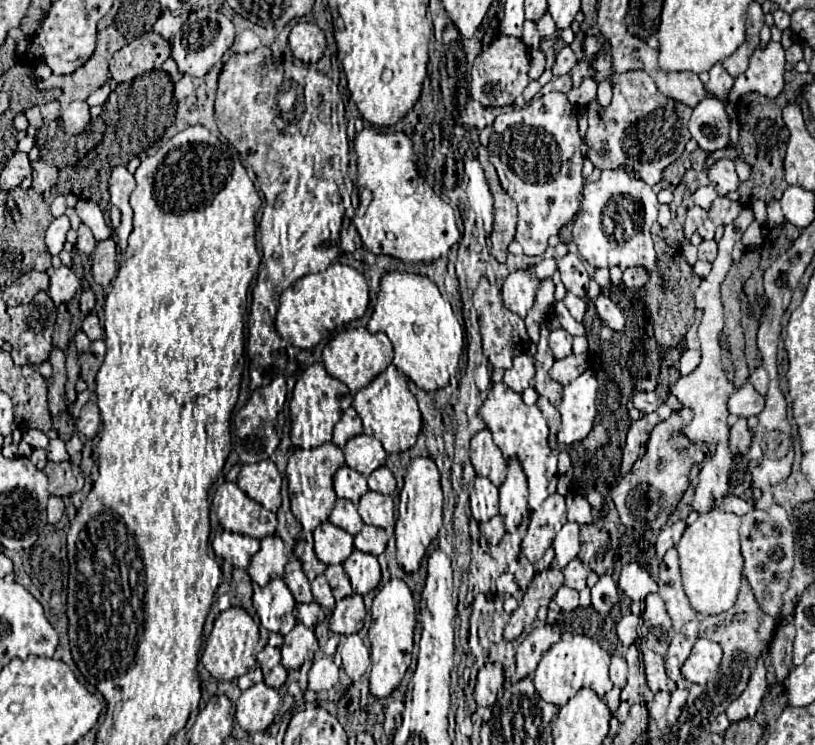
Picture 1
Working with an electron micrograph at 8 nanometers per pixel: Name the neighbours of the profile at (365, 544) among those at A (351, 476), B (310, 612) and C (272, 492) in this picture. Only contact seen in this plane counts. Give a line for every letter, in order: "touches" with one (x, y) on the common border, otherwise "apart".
A: apart
B: apart
C: apart

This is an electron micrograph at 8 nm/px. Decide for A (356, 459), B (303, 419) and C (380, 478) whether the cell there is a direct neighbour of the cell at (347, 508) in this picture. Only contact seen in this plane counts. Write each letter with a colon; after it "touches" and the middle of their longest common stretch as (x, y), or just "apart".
A: apart
B: apart
C: apart

